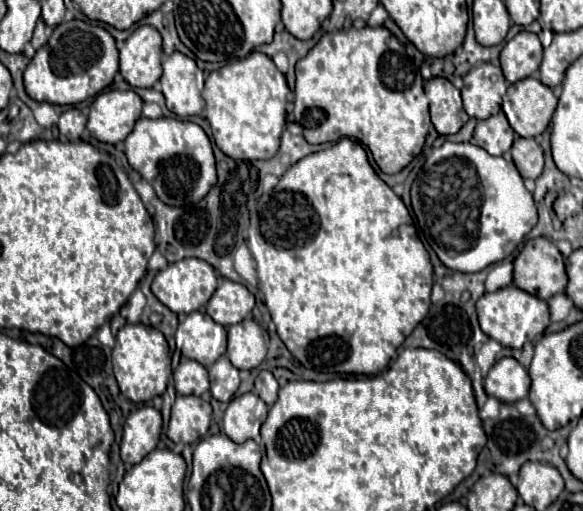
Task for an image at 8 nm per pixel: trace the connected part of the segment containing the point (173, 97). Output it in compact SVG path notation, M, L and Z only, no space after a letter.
M172 53L162 61L164 73L160 77L161 92L166 97L166 107L178 117L198 115L205 107L202 98L205 73L198 68L194 59Z

